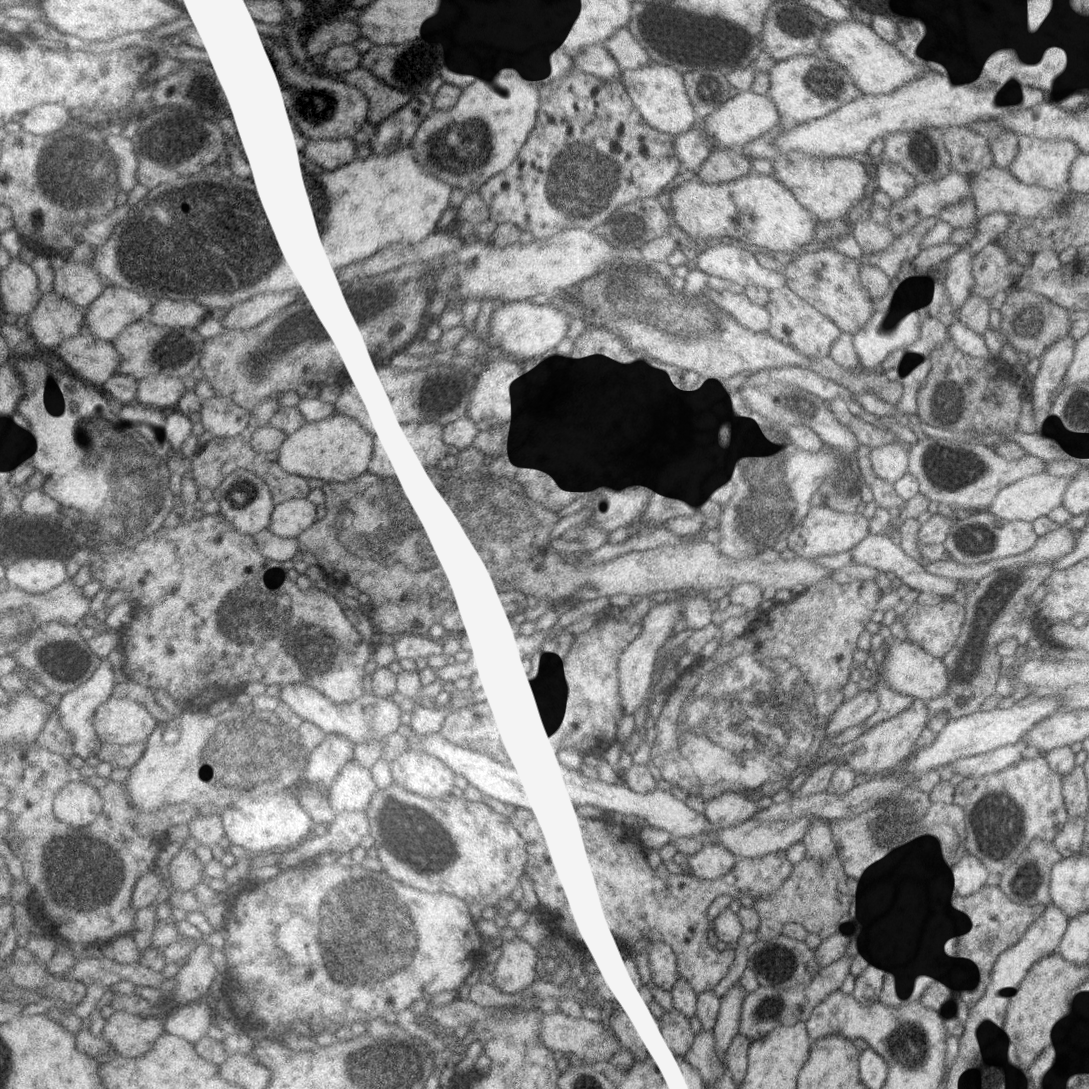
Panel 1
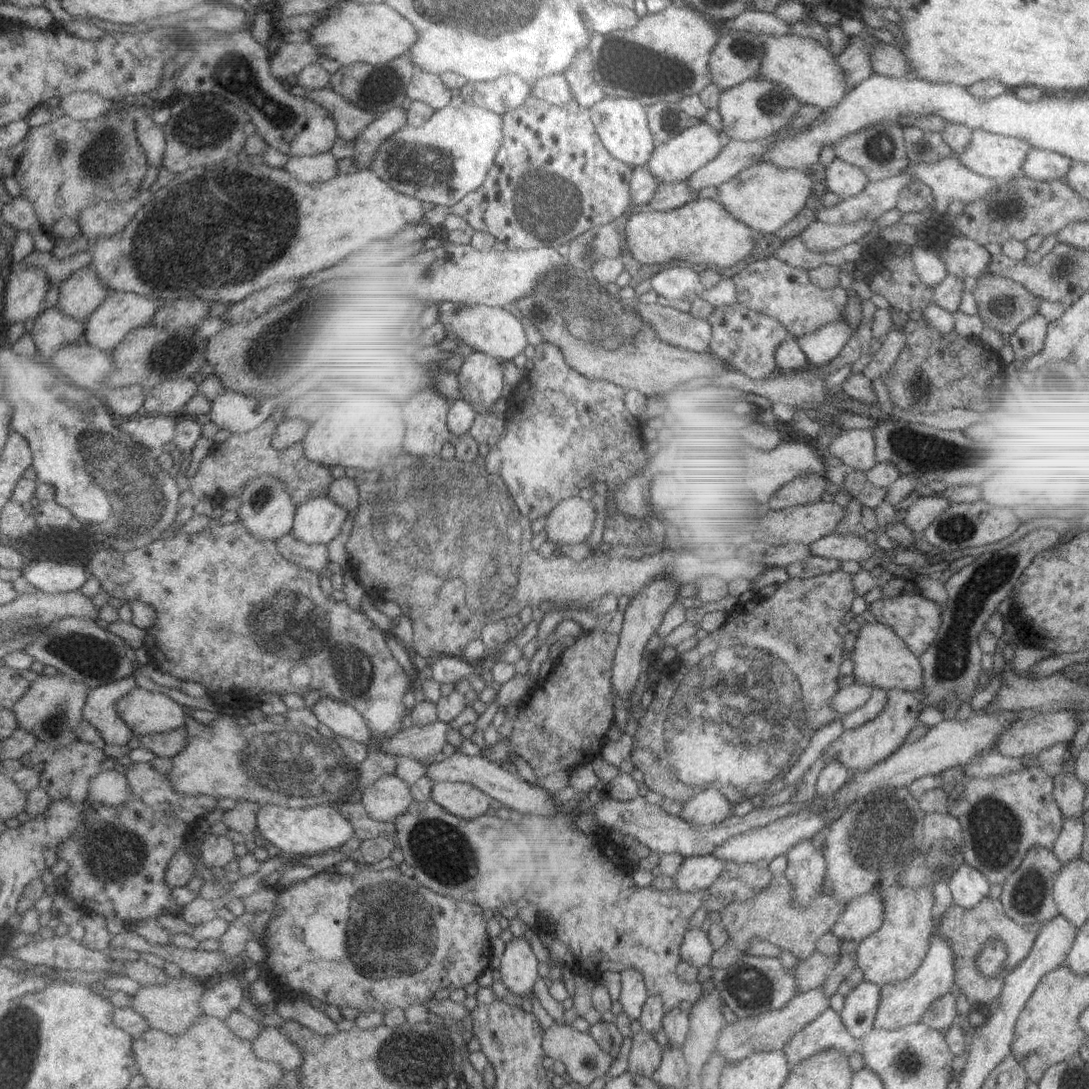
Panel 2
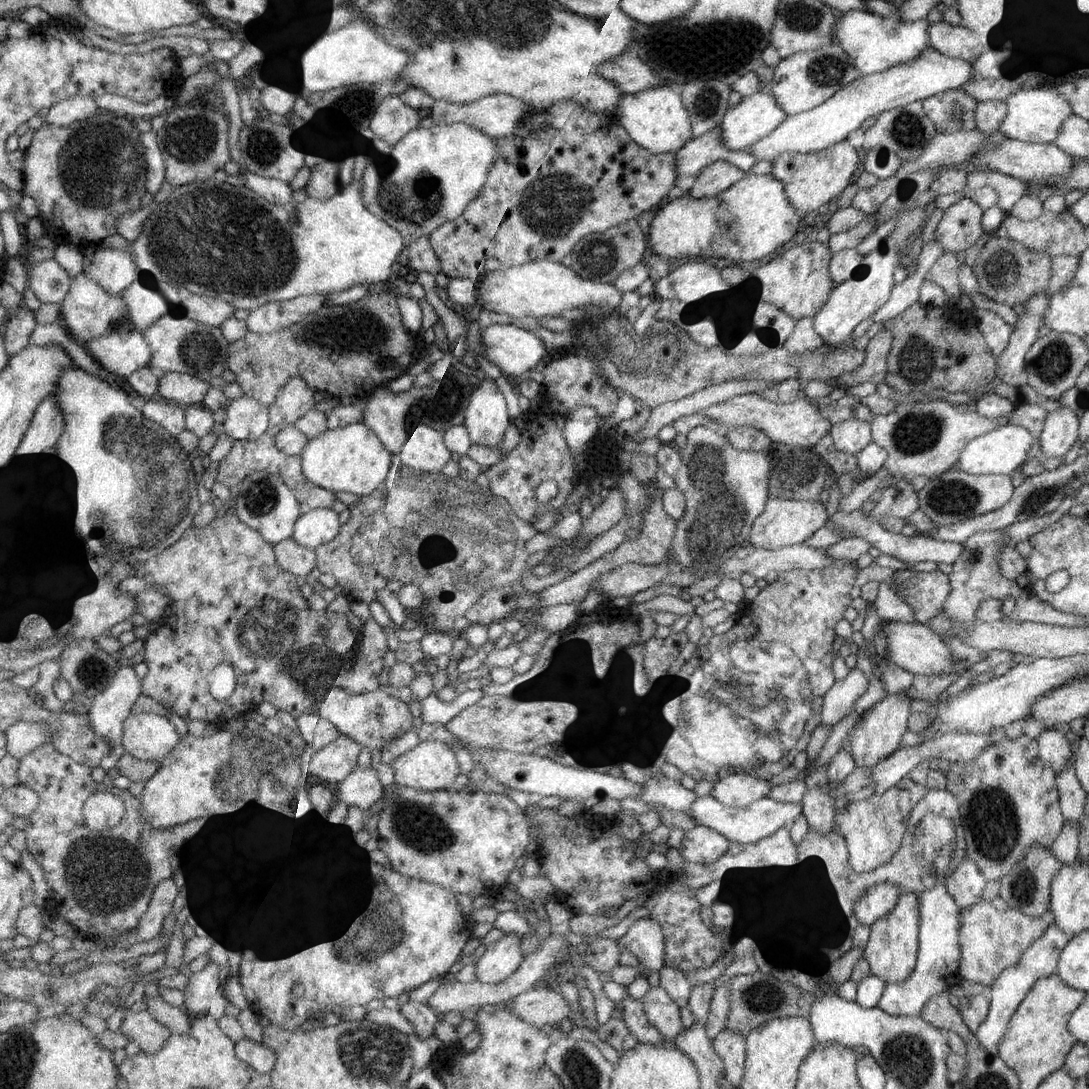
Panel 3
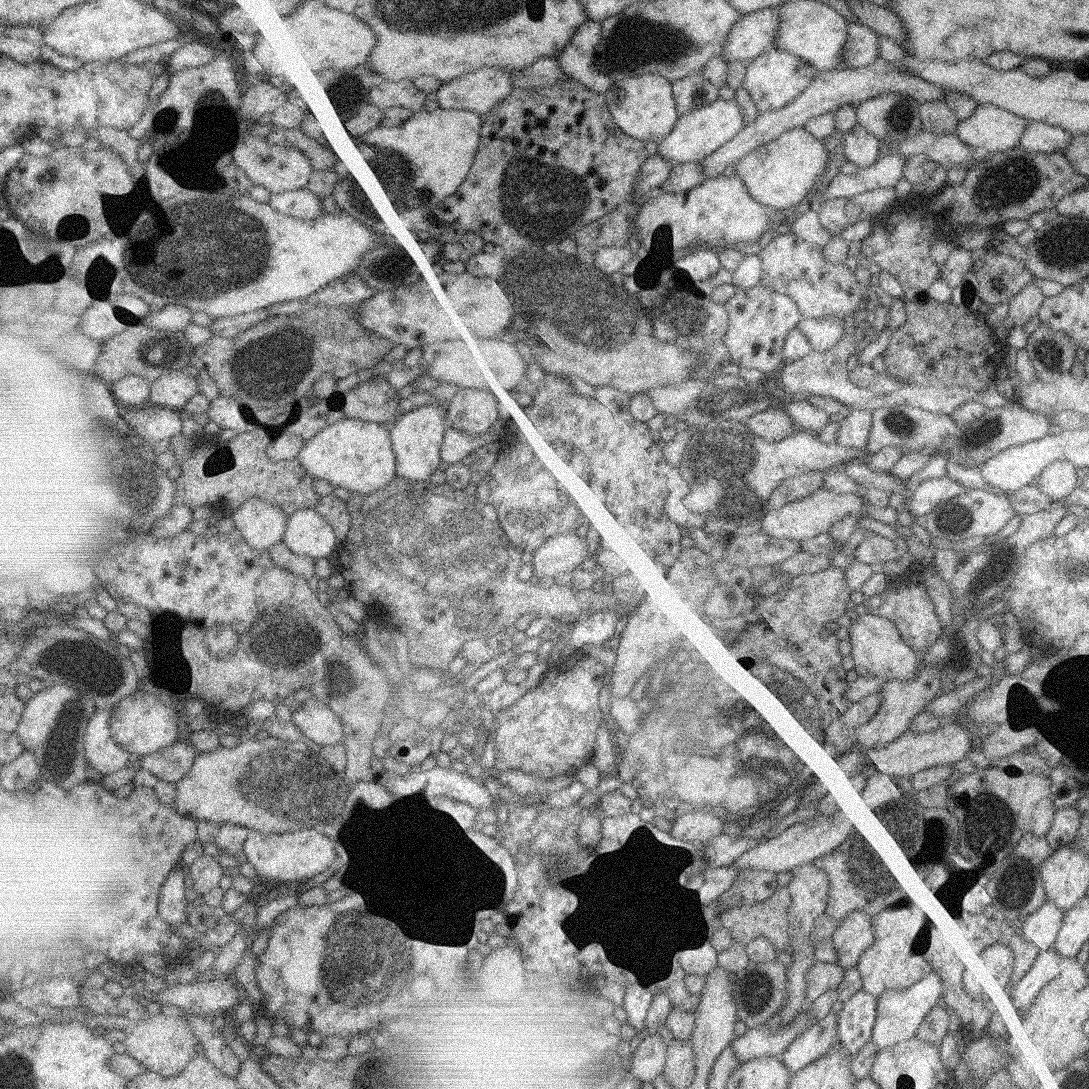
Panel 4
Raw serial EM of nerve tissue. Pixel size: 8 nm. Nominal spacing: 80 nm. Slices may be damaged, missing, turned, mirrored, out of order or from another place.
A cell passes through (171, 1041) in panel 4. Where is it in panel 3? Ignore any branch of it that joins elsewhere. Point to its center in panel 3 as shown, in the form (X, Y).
(145, 1029)

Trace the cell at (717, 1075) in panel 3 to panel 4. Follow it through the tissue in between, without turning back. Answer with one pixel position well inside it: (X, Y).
(678, 1071)

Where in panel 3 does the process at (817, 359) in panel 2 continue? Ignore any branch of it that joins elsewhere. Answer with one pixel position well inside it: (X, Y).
(865, 292)

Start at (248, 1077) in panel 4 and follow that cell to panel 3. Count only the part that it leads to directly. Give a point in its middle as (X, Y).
(263, 1059)

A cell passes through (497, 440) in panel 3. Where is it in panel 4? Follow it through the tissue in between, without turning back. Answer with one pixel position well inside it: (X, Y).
(476, 412)

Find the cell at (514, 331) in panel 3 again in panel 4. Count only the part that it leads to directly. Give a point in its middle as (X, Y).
(494, 362)

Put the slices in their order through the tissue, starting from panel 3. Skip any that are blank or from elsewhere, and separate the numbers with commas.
3, 1, 2, 4

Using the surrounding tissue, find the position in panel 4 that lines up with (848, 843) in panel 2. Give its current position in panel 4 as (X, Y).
(851, 860)

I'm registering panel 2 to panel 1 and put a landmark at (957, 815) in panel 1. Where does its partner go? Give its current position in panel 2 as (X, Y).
(951, 823)

